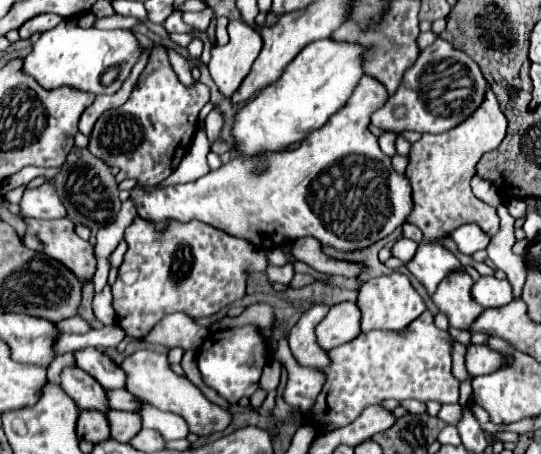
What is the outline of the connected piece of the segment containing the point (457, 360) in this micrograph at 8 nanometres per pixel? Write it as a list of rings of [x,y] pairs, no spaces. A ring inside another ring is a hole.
[[[454,342],[454,354],[452,354],[452,358],[454,358],[454,366],[452,366],[452,374],[454,374],[454,378],[456,378],[458,382],[470,380],[470,374],[466,372],[466,362],[464,362],[464,348],[462,348],[462,344]]]

